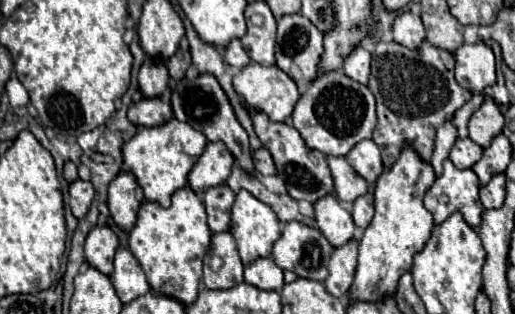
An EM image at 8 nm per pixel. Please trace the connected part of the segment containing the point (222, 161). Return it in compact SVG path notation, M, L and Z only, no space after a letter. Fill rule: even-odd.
M210 142L194 168L188 176L188 186L198 194L206 192L206 188L214 188L218 184L224 184L230 176L234 164L234 156L226 150L222 142Z

